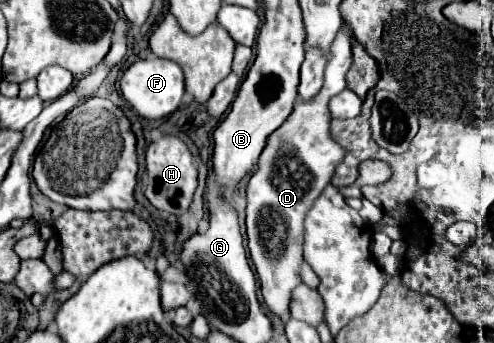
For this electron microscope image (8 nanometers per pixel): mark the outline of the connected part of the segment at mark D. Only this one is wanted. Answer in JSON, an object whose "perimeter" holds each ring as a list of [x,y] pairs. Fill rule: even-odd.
{"perimeter":[[[343,26],[339,30],[339,34],[335,36],[335,42],[331,44],[331,60],[329,60],[329,68],[325,70],[325,84],[323,90],[311,98],[311,102],[303,102],[297,100],[293,112],[289,114],[287,122],[283,122],[283,126],[279,126],[279,130],[275,130],[275,134],[271,134],[267,138],[267,146],[263,148],[263,154],[259,156],[257,162],[257,170],[251,174],[249,182],[247,182],[247,236],[249,236],[249,254],[251,260],[255,264],[257,276],[261,280],[261,294],[263,300],[269,308],[269,312],[277,314],[283,322],[289,320],[289,302],[291,302],[291,292],[295,290],[295,286],[301,284],[301,262],[303,262],[303,220],[307,210],[313,206],[313,202],[317,200],[317,196],[323,192],[323,188],[331,182],[331,176],[337,168],[337,164],[343,160],[343,148],[331,138],[329,134],[329,110],[327,110],[327,102],[331,96],[339,94],[345,88],[345,74],[351,66],[351,34],[349,30]]]}

